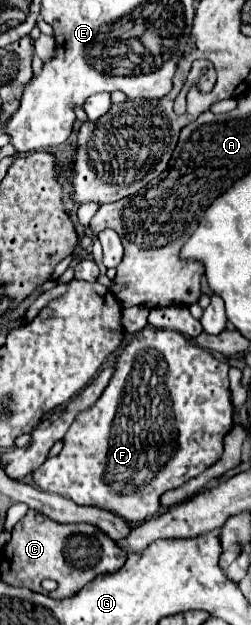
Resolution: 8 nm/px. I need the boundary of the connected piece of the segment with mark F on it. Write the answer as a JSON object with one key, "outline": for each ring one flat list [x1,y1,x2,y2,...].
{"outline":[[143,328,143,330,135,332,133,338,127,342,127,346,115,356,115,372,113,372,113,376,109,380,107,390,101,394,101,398,93,406,89,406,87,410,79,412,77,418,73,420,71,428,65,434,65,446,63,446,61,454,47,458,47,462,43,462,33,472,35,486,39,490,43,490,43,492,51,492,51,494,59,494,59,496,69,496,75,504,81,504,81,506,93,506,95,504,99,508,105,508,109,512,115,512,121,518,125,518,129,524,145,522,147,518,151,518,151,516,155,516,159,512,159,508,161,508,161,496,167,490,183,486,187,480,195,478,205,468,209,468,211,464,215,464,217,458,223,454,223,438,225,438,225,434,233,426,233,404,231,404,231,394,229,394,229,378,227,378,227,372,229,372,229,364,227,362,217,360,211,352,199,348,195,342,191,342,191,338,187,338,185,334,181,334,177,330]]}

